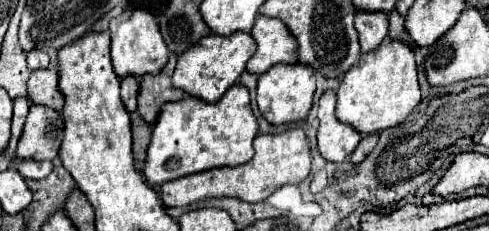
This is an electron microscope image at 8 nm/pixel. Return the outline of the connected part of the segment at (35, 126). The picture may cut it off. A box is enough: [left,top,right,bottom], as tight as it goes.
[16,106,62,160]

